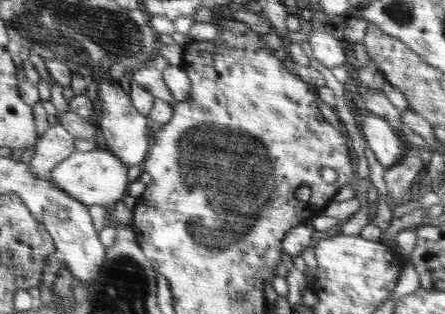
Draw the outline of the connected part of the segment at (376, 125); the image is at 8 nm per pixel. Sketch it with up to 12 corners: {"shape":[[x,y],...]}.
{"shape":[[365,112],[369,149],[383,169],[405,155],[403,140],[385,118]]}

